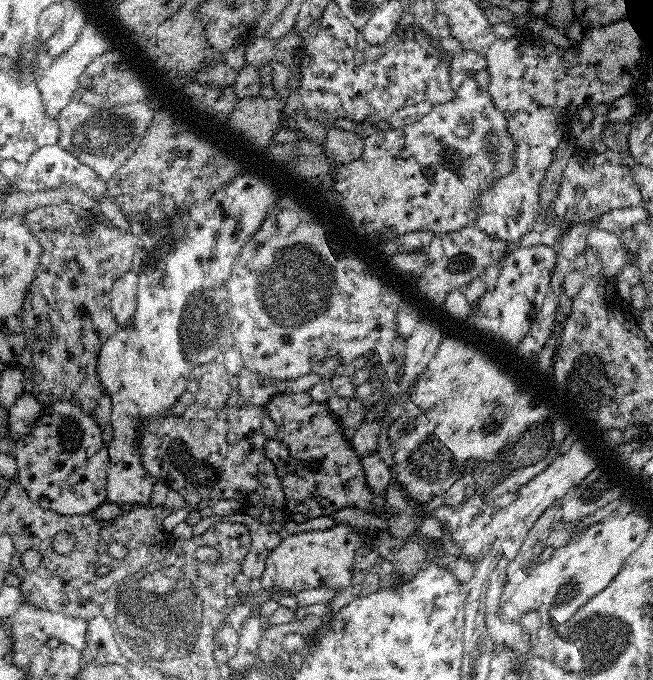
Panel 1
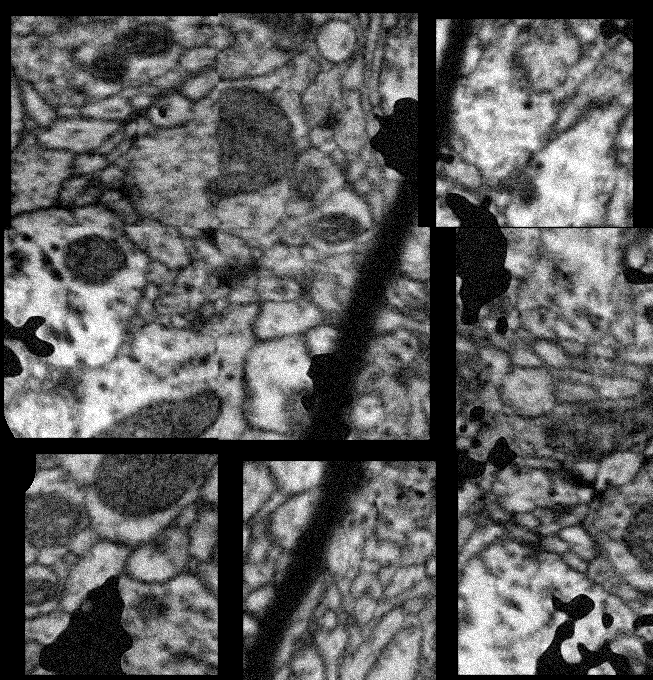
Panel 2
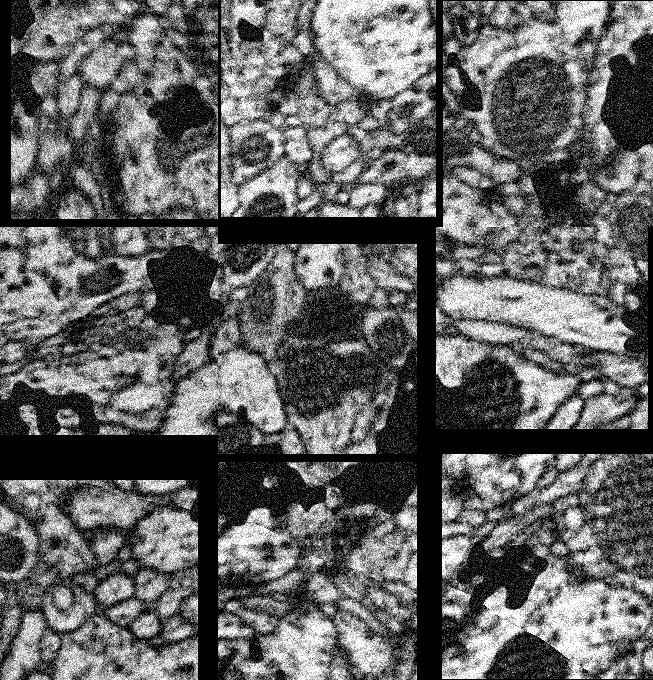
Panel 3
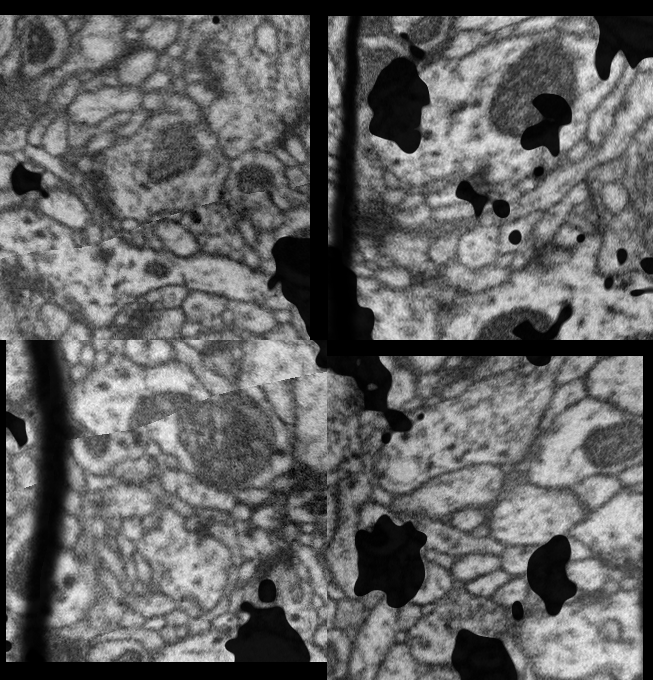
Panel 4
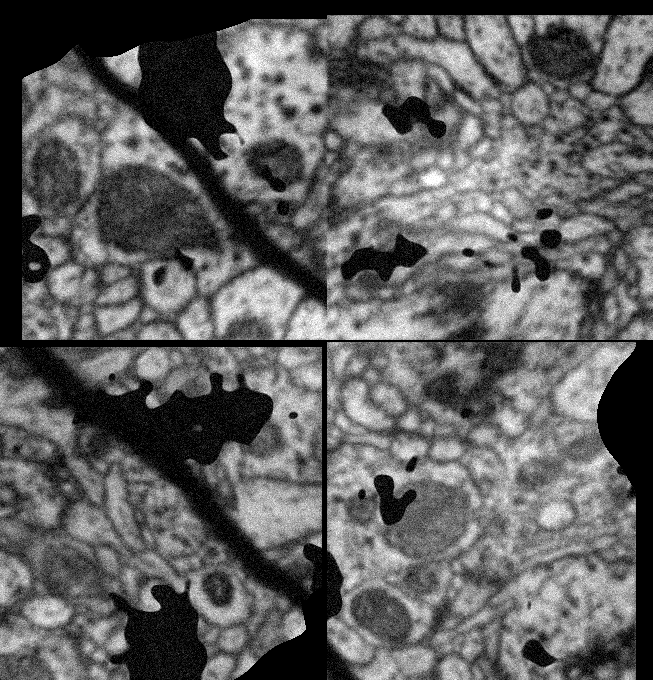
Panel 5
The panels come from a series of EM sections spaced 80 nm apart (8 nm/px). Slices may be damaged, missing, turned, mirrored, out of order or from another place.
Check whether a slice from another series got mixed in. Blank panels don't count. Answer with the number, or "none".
1

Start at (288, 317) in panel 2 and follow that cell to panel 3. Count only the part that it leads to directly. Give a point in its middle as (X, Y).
(194, 356)

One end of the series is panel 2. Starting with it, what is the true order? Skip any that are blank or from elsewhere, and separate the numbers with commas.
2, 5, 3, 4

